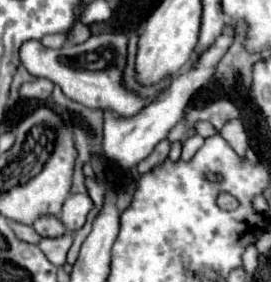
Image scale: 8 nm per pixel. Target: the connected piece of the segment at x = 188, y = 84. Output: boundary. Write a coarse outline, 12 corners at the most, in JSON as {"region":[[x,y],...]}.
{"region":[[225,25],[133,117],[107,115],[105,157],[135,167],[181,121],[233,43]]}

